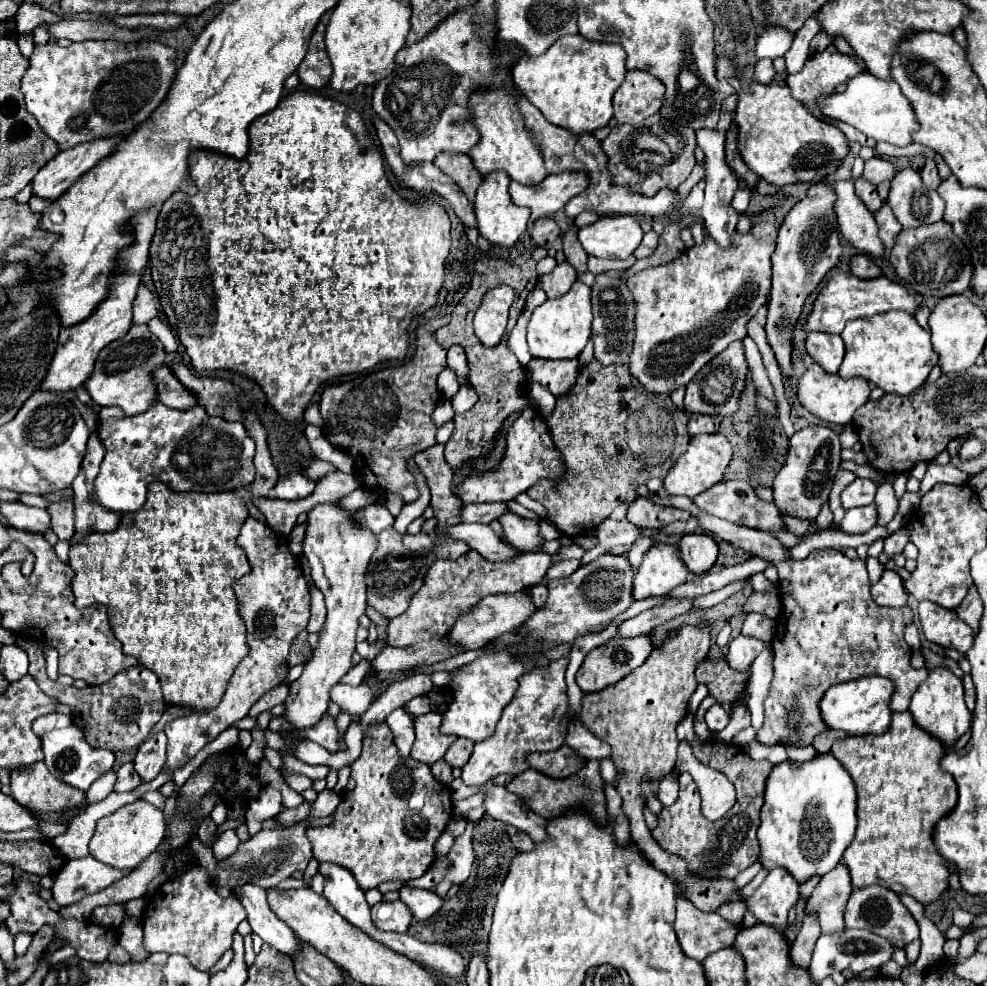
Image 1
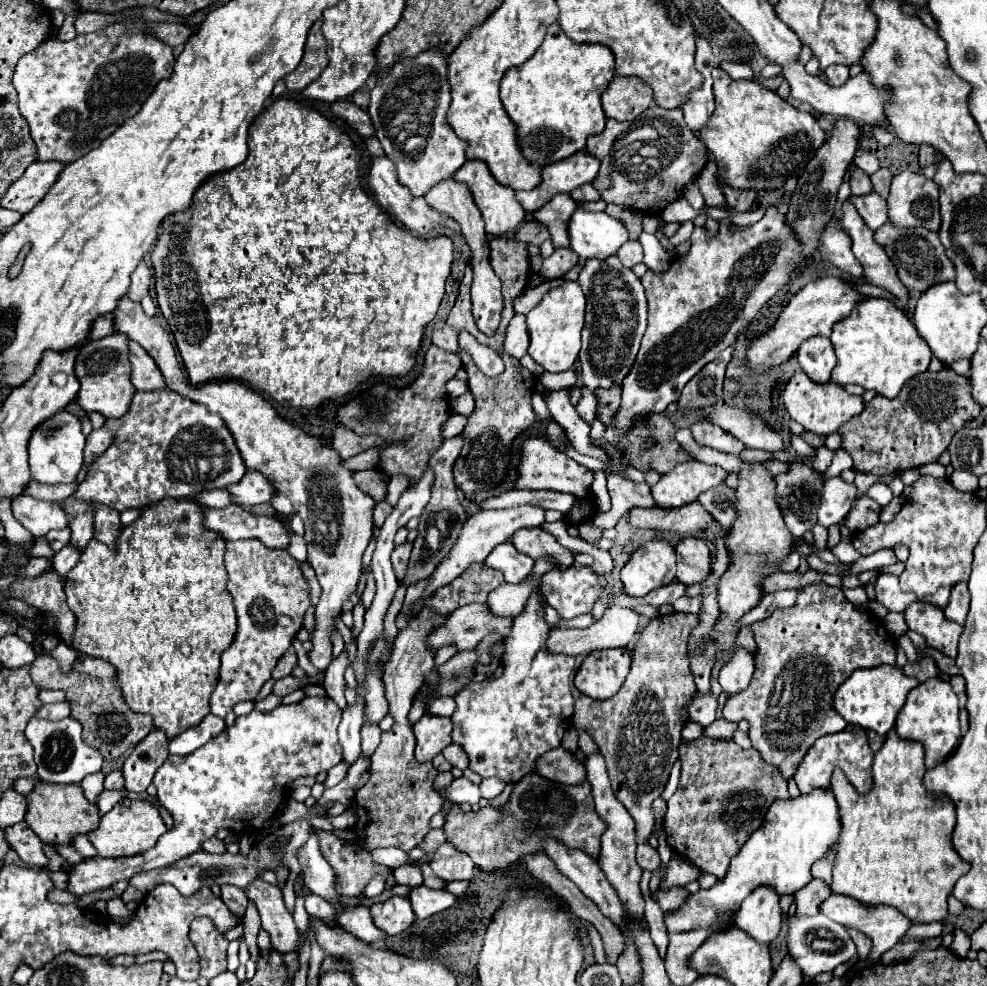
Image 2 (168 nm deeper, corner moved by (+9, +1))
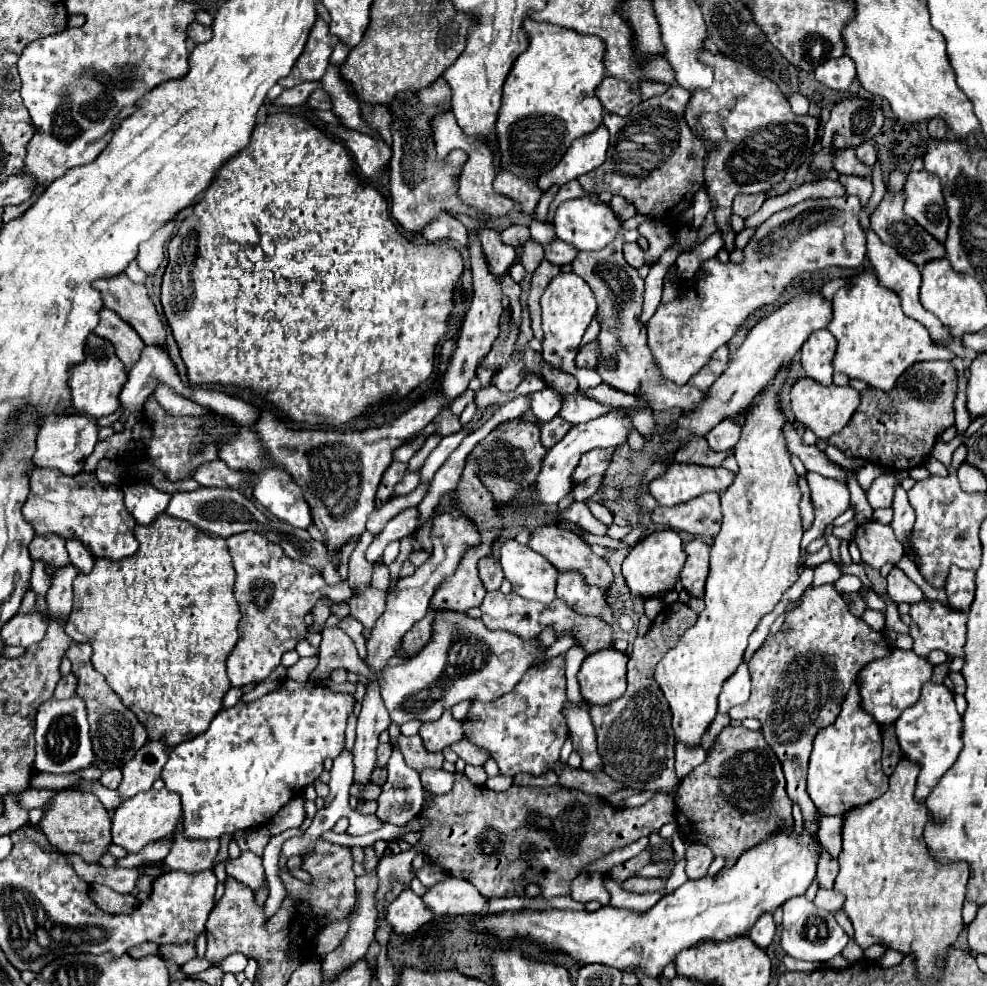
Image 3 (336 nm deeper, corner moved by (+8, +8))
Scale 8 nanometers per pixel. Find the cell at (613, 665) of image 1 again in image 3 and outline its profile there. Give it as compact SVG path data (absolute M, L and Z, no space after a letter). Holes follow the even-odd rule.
M602 649L584 659L578 681L580 693L588 705L608 705L622 697L626 689L626 653Z

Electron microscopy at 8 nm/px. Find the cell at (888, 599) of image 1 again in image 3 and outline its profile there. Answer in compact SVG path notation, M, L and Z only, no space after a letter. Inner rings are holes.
M894 567L888 575L888 595L896 603L918 603L920 599L924 599L922 589L914 581L910 581L910 577L898 567Z

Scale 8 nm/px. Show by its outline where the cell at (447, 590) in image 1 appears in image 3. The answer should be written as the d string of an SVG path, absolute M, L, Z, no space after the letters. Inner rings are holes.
M486 557L478 563L478 569L480 569L480 579L484 581L484 587L488 591L496 591L500 589L502 581L504 581L504 573L502 573L502 567L500 563L494 559L494 557Z

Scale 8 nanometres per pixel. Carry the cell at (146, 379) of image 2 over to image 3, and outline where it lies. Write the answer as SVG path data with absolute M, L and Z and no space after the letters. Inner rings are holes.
M104 307L100 311L100 323L96 325L94 333L98 337L108 339L114 345L116 355L120 357L120 361L124 365L134 365L140 359L140 351L144 347L144 341L134 333L134 329L126 321L122 321L110 309Z

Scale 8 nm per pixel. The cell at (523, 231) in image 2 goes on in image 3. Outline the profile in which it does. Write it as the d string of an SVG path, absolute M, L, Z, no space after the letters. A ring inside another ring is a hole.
M510 225L510 227L504 229L500 235L502 235L502 241L504 241L506 245L512 245L512 247L524 245L524 243L530 239L530 231L528 231L528 227L524 227L524 225Z

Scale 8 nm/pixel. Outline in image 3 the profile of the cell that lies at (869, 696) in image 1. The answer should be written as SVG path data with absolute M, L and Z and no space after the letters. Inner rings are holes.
M892 649L892 653L880 661L872 661L866 665L858 677L860 693L862 693L862 707L880 723L890 725L894 723L904 709L914 705L920 697L920 689L932 677L934 665L926 657L918 657L912 649Z

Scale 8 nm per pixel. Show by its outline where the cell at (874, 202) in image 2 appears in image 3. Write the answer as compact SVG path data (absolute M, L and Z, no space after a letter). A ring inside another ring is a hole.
M840 175L838 181L844 185L846 193L860 197L862 205L868 203L872 195L872 179L870 177L856 177L856 175Z

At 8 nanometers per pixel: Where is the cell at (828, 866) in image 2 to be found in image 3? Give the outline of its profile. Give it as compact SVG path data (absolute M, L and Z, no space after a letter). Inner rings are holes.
M824 815L820 819L820 843L828 853L832 853L832 857L838 857L842 849L842 837L840 837L842 821L844 821L842 815L834 815L834 817Z

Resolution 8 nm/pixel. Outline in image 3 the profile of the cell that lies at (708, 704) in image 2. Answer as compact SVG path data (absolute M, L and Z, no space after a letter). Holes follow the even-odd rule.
M782 369L772 383L762 391L758 403L752 403L746 411L746 419L742 425L742 437L734 447L734 457L738 461L738 473L734 483L722 495L722 529L714 537L710 549L710 573L706 579L706 595L704 595L704 611L698 615L694 627L690 627L678 641L674 649L670 649L664 659L656 665L654 679L660 685L672 713L672 729L676 743L684 743L686 747L698 747L702 743L702 735L714 721L718 713L718 695L722 691L722 683L732 677L732 671L742 663L744 651L748 647L748 637L758 627L760 619L770 613L776 603L782 599L782 593L796 583L798 579L798 561L800 561L800 539L802 539L802 519L800 519L800 489L798 475L790 463L790 451L786 449L782 427L786 417L782 413L782 405L778 393L786 383L788 369Z

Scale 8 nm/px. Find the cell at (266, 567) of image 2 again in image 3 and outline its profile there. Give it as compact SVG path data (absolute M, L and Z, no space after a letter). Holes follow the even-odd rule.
M260 531L232 535L226 543L236 569L234 597L242 611L242 619L238 623L240 639L228 657L228 679L232 687L244 687L252 681L264 681L280 665L280 657L286 651L292 651L296 643L306 637L308 629L304 617L322 595L346 601L354 593L348 587L348 581L328 587L316 569L286 557L280 545L268 541Z

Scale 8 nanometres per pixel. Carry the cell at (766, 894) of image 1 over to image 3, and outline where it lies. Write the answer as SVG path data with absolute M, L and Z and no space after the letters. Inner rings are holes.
M766 913L766 915L762 915L762 917L756 921L756 925L752 927L750 939L752 939L760 949L766 949L766 947L770 945L770 941L772 941L774 933L776 933L774 919L772 919L772 915Z

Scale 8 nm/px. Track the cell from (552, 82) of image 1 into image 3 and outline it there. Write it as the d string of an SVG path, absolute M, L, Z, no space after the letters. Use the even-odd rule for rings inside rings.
M530 19L522 27L528 35L528 49L506 77L496 131L502 167L516 177L534 181L544 175L546 161L552 161L552 157L560 159L574 139L592 133L600 125L602 105L594 89L606 77L604 43L598 37L584 37L572 29ZM544 147L548 147L548 159Z

